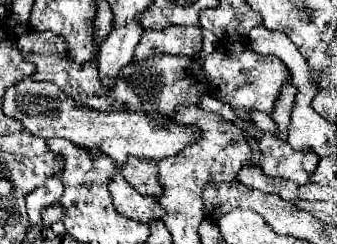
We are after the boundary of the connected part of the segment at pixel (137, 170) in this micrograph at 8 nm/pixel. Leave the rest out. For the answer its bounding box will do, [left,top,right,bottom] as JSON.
[120,159,162,197]

